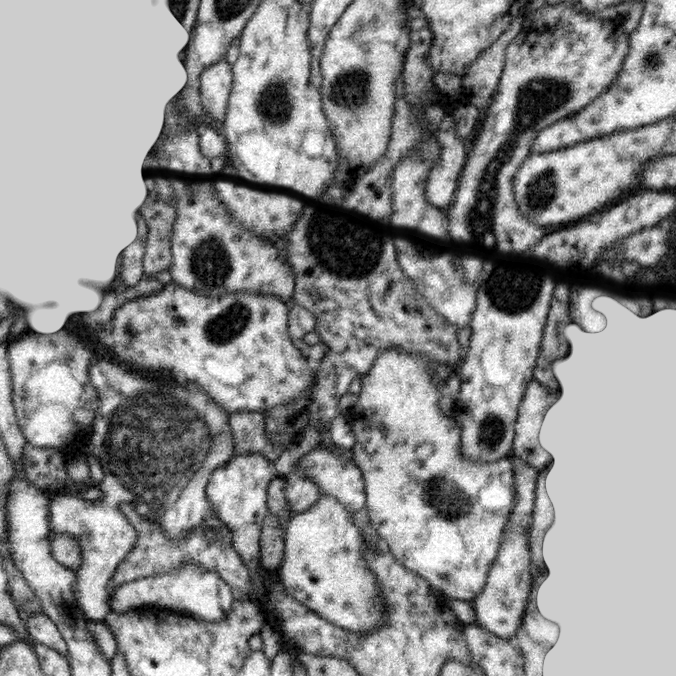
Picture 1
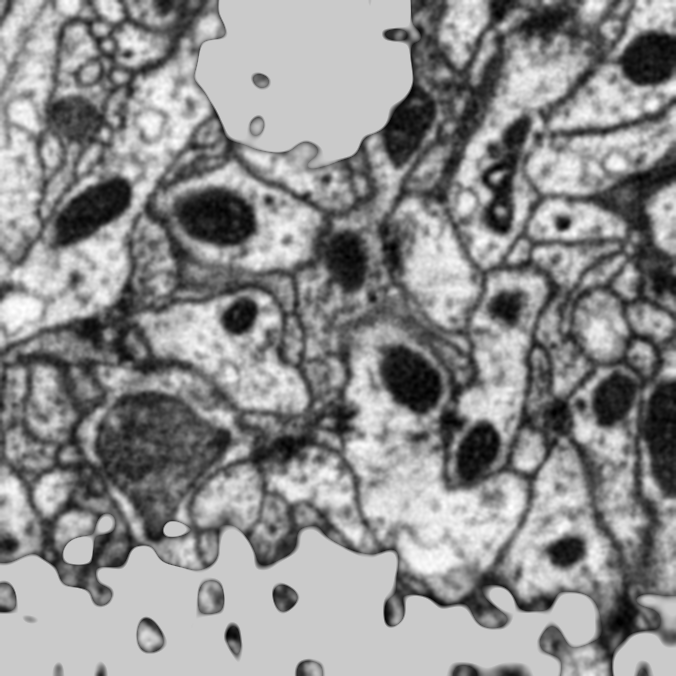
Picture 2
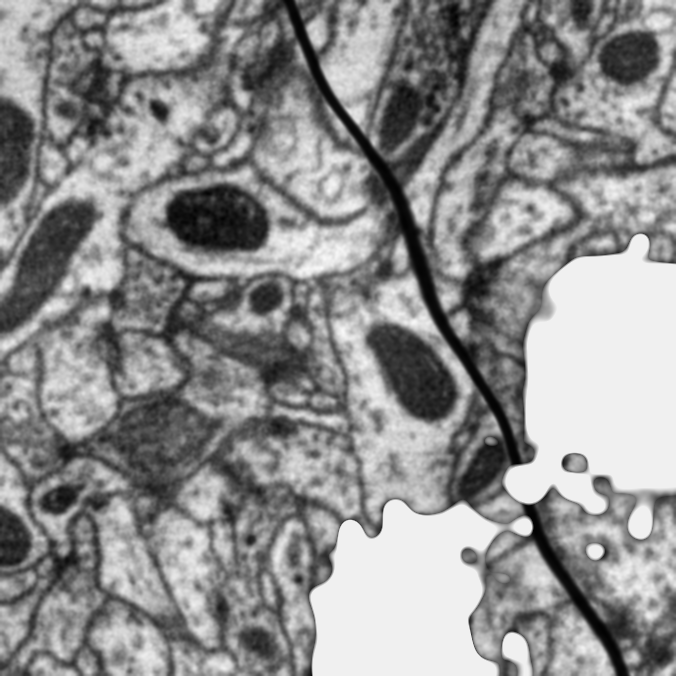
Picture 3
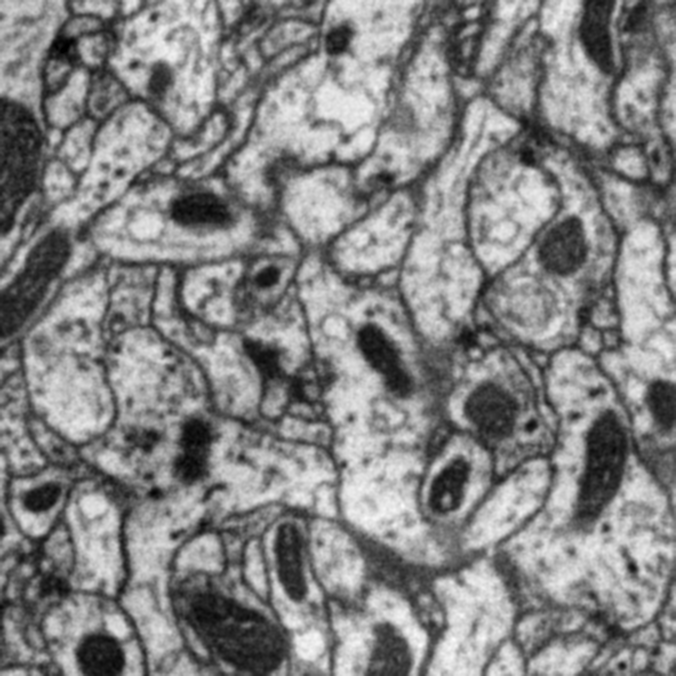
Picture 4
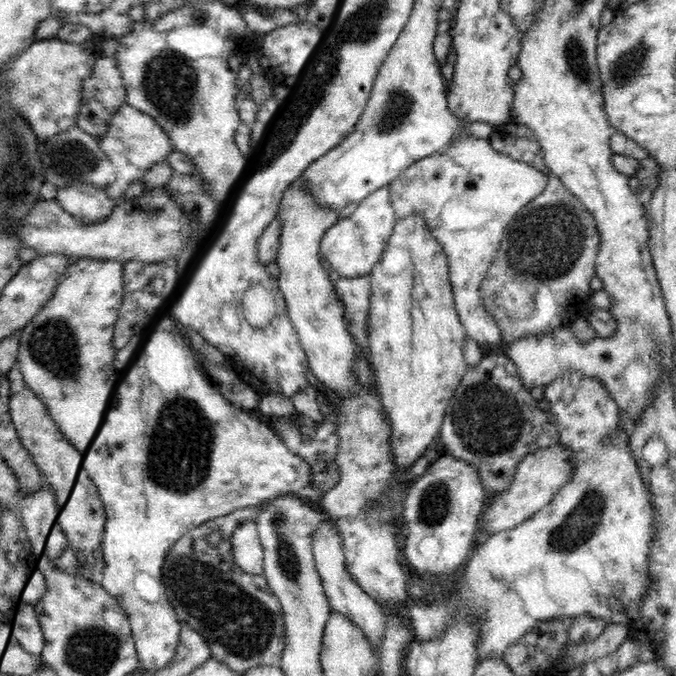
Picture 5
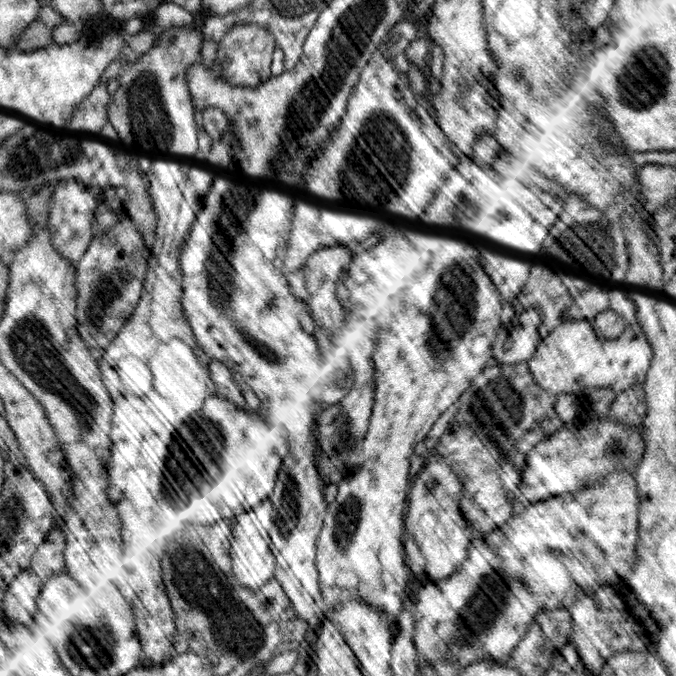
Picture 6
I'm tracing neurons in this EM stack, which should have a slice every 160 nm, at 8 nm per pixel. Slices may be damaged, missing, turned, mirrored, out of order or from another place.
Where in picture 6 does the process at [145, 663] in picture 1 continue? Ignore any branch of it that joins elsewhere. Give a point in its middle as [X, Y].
[97, 638]

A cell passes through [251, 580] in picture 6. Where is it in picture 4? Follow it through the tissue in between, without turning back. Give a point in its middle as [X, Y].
[256, 575]

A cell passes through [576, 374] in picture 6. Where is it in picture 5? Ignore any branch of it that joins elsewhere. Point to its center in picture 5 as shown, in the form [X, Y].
[559, 100]

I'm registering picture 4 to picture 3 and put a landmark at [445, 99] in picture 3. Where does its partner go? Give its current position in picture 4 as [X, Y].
[456, 104]

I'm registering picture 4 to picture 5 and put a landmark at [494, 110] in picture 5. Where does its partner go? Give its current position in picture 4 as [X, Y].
[511, 105]

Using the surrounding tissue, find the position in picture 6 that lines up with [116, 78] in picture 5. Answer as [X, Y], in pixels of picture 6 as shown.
[108, 93]

